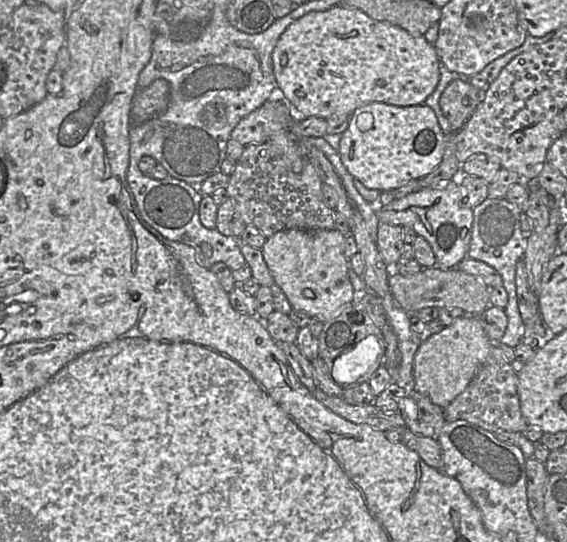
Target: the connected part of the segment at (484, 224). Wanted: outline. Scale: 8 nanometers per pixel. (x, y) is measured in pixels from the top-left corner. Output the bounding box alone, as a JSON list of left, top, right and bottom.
[467,199,527,348]

